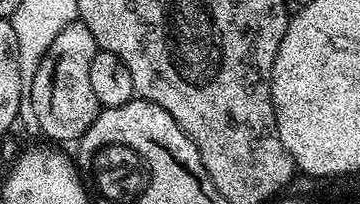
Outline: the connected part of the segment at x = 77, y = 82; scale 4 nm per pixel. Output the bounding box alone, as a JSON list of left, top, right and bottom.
[28,19,100,141]

